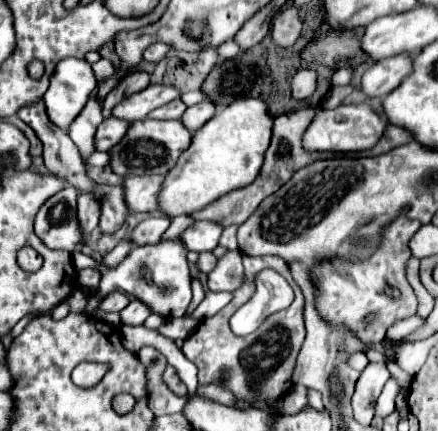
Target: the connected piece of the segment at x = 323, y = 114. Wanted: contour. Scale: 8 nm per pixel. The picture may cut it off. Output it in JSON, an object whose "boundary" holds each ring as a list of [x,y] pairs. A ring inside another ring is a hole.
{"boundary":[[[341,104],[333,110],[319,108],[303,134],[303,148],[307,152],[361,152],[361,150],[369,150],[377,144],[385,126],[387,126],[387,122],[383,120],[383,116],[375,114],[367,104],[357,104],[357,106]]]}

